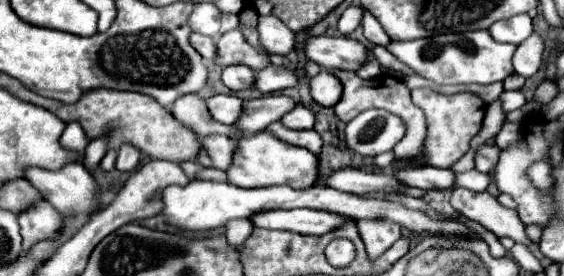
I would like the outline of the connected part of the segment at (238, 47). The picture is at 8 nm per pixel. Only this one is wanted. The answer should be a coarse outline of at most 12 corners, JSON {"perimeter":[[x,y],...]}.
{"perimeter":[[240,29],[228,31],[216,41],[214,63],[264,61],[244,63],[260,71],[270,63],[266,55],[248,45]]}

